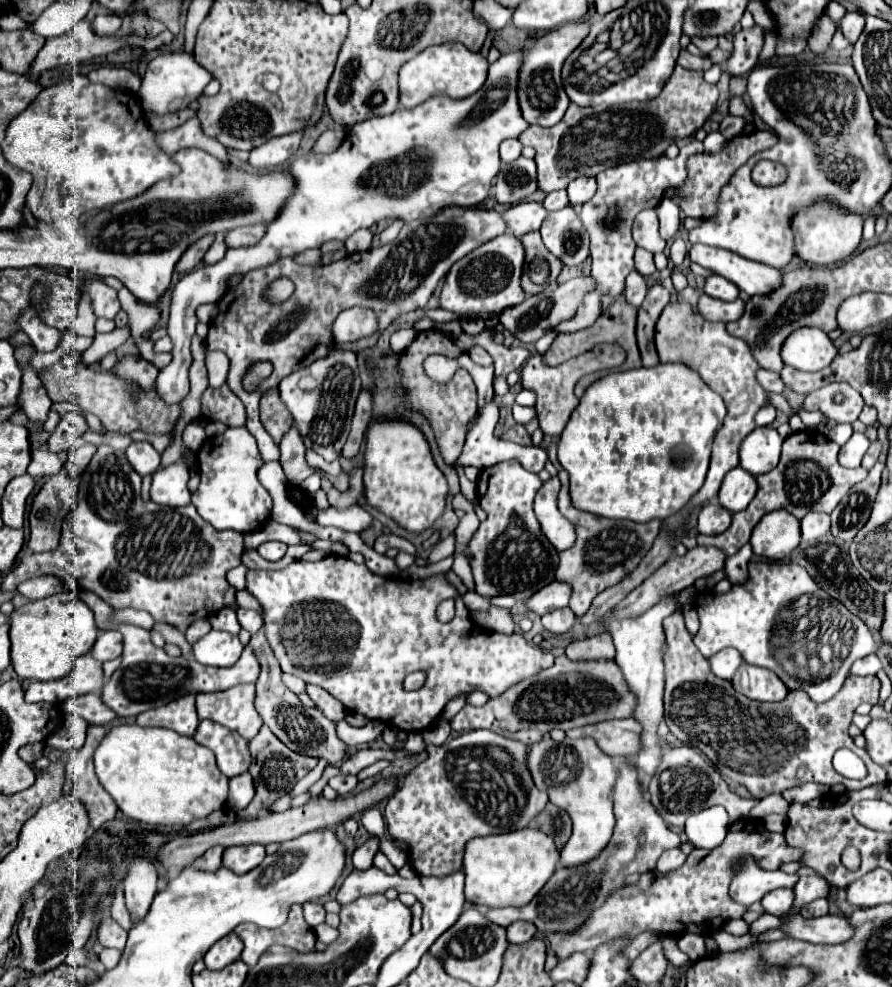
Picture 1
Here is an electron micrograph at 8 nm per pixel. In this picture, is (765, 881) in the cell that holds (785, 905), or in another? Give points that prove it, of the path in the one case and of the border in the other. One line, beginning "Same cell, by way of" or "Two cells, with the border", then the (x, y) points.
Two cells, with the border (758, 905), (760, 901), (763, 899), (763, 896), (771, 892), (771, 890), (776, 890), (777, 888), (793, 889)

